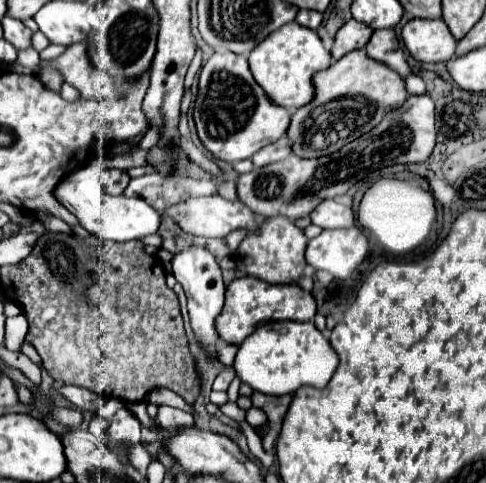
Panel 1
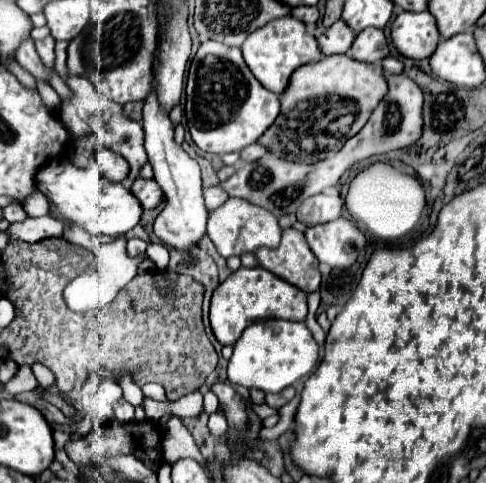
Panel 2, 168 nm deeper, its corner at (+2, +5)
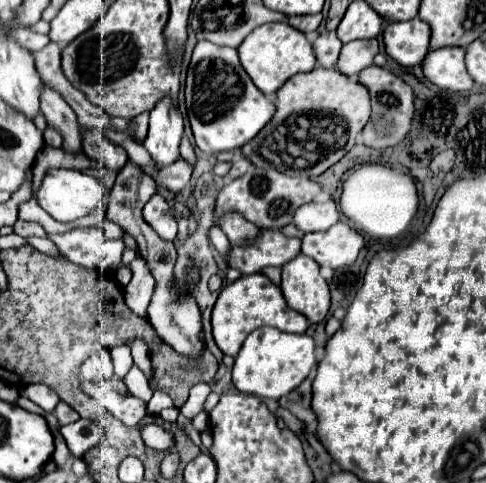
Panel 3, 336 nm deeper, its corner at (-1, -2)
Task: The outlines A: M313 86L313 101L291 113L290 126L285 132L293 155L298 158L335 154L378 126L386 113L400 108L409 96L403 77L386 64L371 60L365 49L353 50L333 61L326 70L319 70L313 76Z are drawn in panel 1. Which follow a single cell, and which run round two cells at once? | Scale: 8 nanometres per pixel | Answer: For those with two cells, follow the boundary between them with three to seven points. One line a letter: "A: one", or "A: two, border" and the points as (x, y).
A: one

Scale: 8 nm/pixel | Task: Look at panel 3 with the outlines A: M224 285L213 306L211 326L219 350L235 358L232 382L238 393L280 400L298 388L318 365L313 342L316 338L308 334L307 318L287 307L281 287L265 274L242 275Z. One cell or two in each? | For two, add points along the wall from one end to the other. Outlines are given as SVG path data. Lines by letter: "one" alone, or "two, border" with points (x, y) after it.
A: two, border (307, 332), (292, 333), (269, 325), (261, 325), (245, 338), (233, 356)

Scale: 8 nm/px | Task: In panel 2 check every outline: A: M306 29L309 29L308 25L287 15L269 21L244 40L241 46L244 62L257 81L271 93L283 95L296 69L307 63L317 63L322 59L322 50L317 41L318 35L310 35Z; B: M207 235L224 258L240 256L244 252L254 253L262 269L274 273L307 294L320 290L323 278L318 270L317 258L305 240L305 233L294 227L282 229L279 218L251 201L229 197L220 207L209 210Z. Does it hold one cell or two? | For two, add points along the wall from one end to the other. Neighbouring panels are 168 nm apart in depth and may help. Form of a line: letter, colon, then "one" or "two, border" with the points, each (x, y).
A: one
B: two, border (283, 229), (279, 242), (273, 248), (259, 246), (252, 252)

